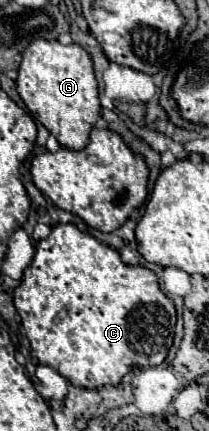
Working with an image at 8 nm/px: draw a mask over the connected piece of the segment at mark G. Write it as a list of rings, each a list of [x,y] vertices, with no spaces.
[[[48,39],[32,41],[22,55],[16,89],[30,115],[40,121],[62,147],[74,151],[86,147],[88,135],[100,119],[100,101],[92,57],[84,47],[76,43],[62,45],[60,41]]]

